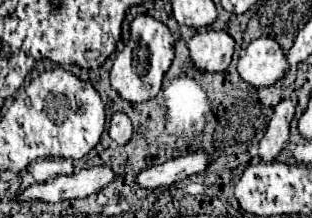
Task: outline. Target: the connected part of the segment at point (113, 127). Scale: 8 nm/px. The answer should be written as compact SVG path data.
M115 113L109 125L109 137L117 145L127 145L131 139L131 121L125 113Z

